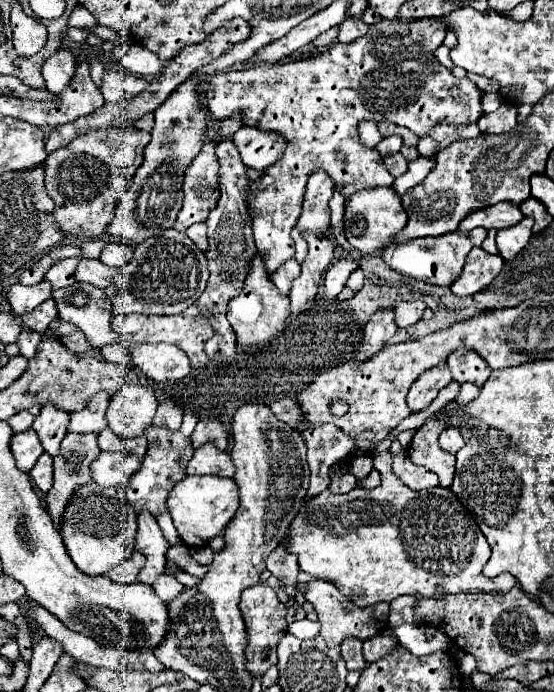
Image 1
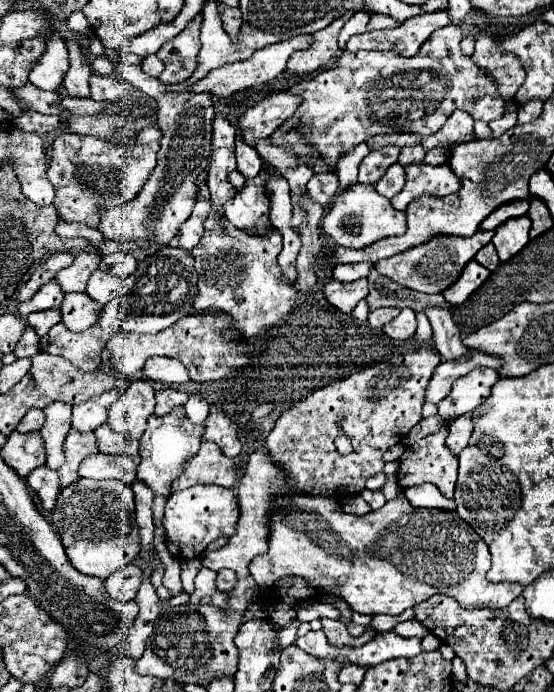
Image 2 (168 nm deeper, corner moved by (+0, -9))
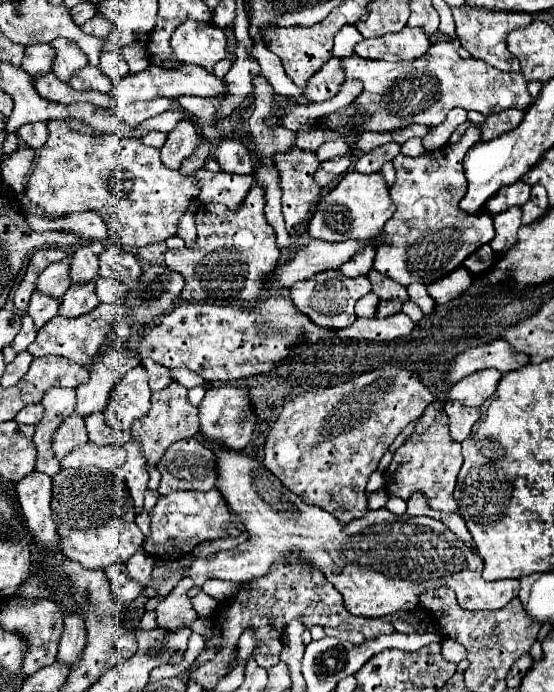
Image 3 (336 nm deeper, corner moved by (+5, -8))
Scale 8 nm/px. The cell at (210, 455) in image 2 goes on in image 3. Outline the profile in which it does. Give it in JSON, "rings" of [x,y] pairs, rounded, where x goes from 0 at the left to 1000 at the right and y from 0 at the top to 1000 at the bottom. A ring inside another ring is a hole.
{"rings":[[[350,632],[307,643],[285,669],[285,681],[292,686],[285,704],[289,715],[332,707],[379,710],[394,698],[390,658]]]}

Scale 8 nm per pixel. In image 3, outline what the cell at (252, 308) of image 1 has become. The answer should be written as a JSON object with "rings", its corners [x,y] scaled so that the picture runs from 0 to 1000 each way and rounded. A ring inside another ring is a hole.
{"rings":[[[455,267],[430,305],[386,293],[361,296],[354,305],[354,328],[357,342],[347,360],[303,360],[296,366],[296,380],[336,400],[336,418],[329,421],[332,435],[415,432],[466,438],[487,423],[484,397],[502,383],[505,360],[498,354],[498,337],[477,314],[469,267]]]}

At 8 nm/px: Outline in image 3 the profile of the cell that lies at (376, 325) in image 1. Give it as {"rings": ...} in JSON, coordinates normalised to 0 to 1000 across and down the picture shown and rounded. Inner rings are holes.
{"rings":[[[686,435],[679,447],[679,458],[700,458],[700,455],[718,452],[722,447],[726,447],[726,438],[718,435]]]}

